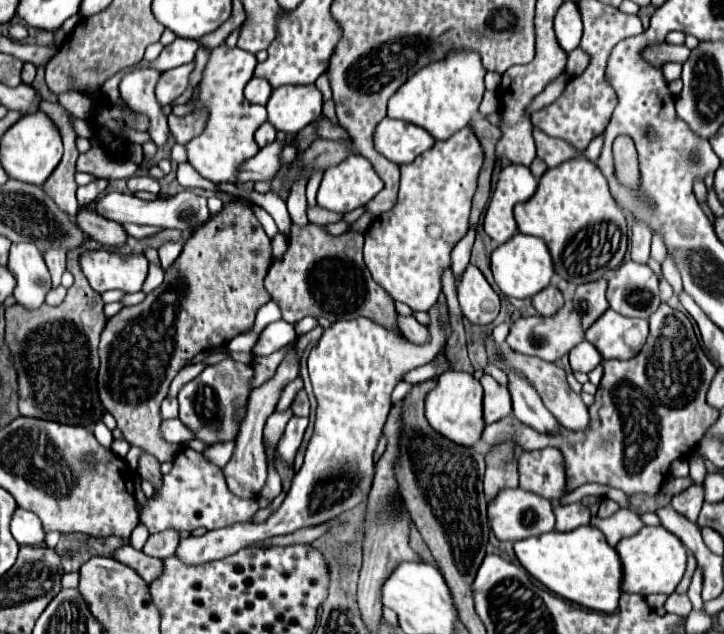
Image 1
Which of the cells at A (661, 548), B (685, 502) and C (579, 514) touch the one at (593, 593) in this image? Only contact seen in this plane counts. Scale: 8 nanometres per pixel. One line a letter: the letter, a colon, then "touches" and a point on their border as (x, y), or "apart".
A: touches (621, 568)
B: apart
C: touches (573, 529)

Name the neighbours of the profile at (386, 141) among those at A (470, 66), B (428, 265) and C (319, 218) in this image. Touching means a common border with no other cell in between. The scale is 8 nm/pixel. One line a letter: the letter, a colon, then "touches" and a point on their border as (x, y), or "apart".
A: touches (413, 124)
B: touches (419, 155)
C: apart

